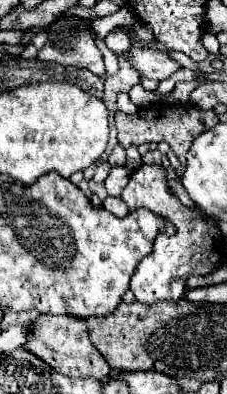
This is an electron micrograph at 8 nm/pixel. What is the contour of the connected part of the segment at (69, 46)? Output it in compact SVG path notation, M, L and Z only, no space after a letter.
M59 17L47 27L47 35L47 43L37 55L41 61L89 69L99 77L107 73L103 53L93 39L91 21L81 17Z

